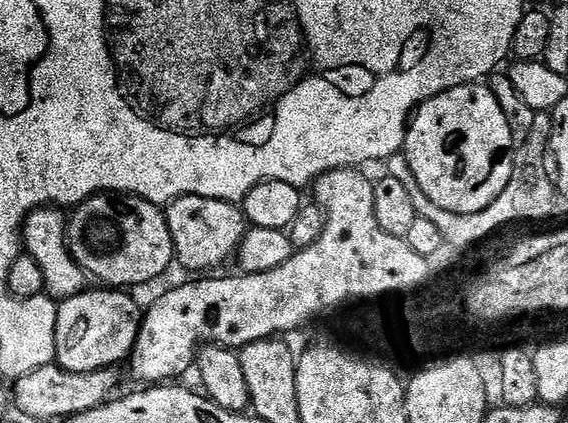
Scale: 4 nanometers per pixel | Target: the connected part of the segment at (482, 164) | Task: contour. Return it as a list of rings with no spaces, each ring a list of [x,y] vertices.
[[[485,82],[455,86],[418,104],[406,129],[403,153],[427,198],[451,214],[475,214],[511,182],[515,147],[499,99]]]

